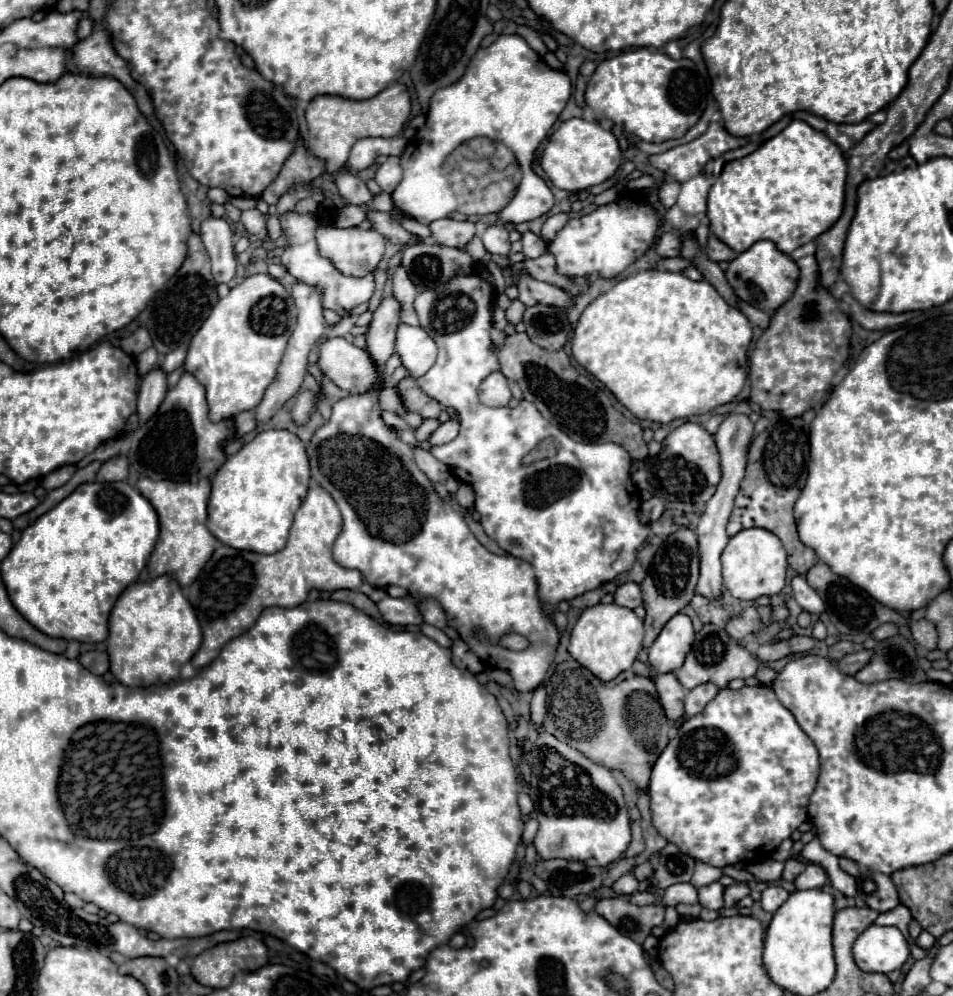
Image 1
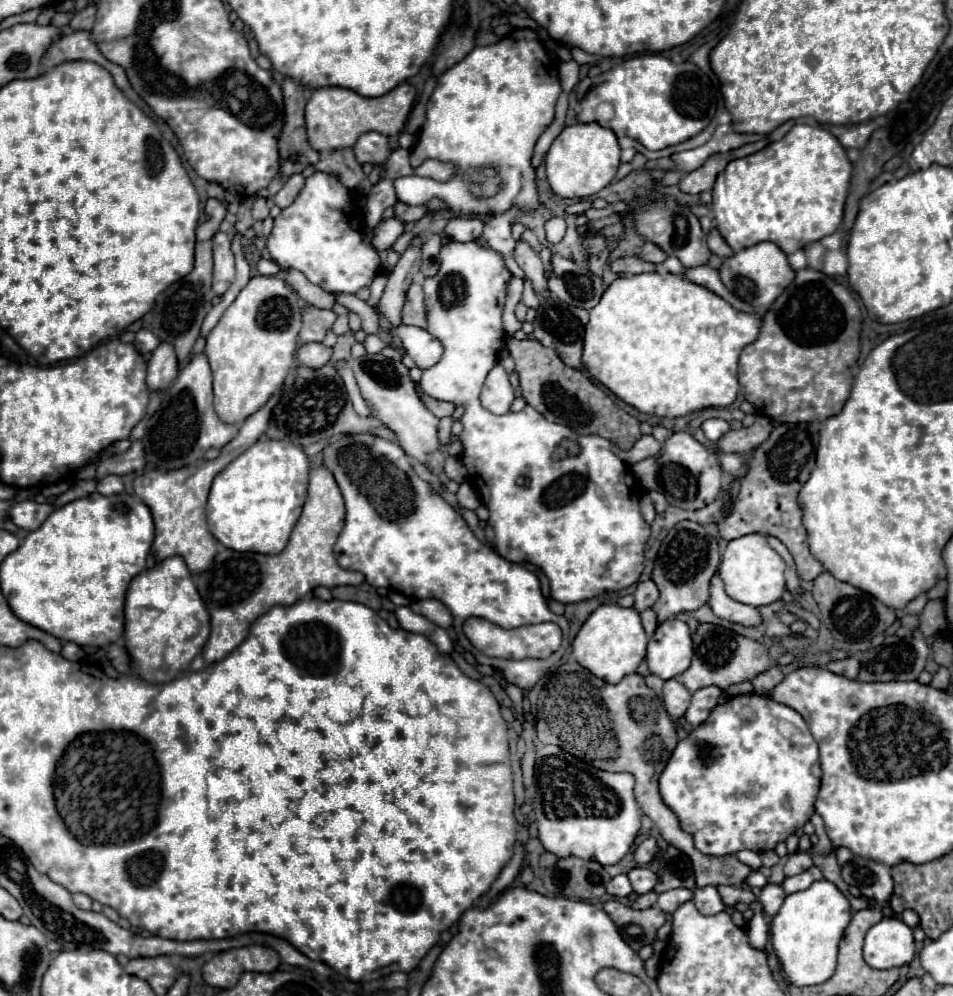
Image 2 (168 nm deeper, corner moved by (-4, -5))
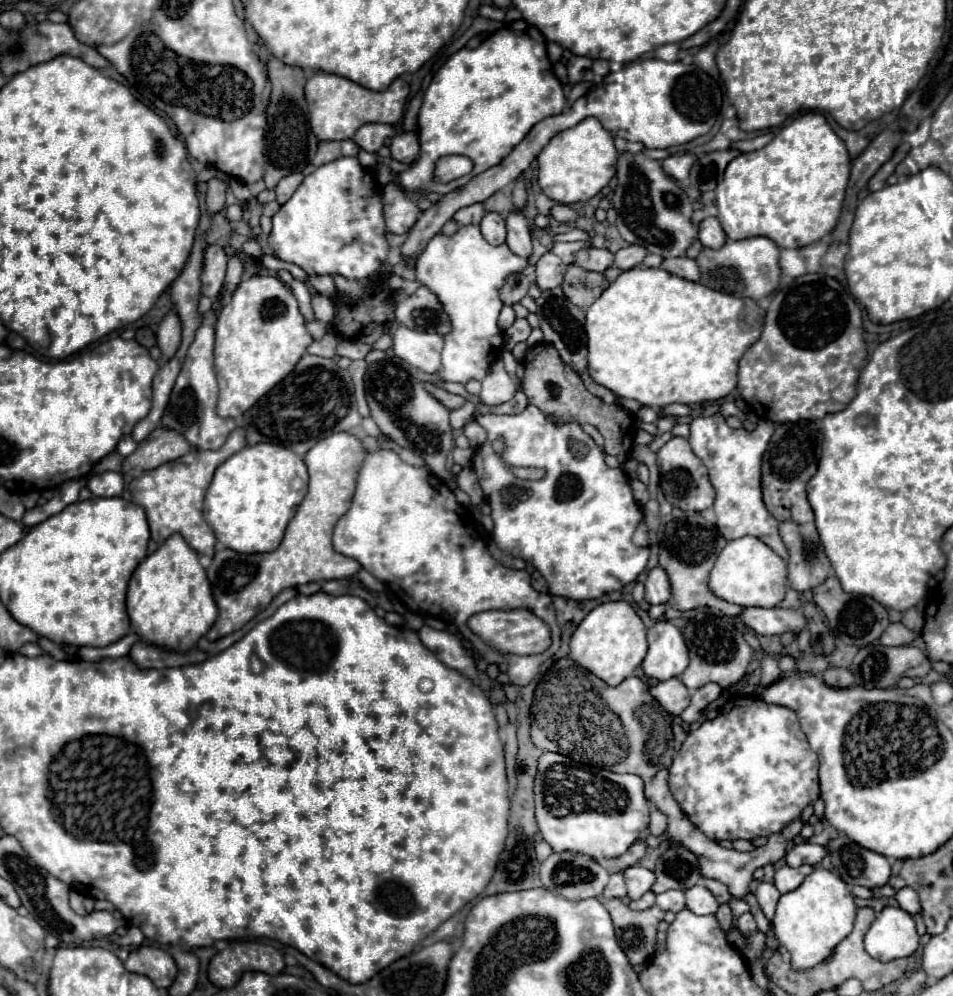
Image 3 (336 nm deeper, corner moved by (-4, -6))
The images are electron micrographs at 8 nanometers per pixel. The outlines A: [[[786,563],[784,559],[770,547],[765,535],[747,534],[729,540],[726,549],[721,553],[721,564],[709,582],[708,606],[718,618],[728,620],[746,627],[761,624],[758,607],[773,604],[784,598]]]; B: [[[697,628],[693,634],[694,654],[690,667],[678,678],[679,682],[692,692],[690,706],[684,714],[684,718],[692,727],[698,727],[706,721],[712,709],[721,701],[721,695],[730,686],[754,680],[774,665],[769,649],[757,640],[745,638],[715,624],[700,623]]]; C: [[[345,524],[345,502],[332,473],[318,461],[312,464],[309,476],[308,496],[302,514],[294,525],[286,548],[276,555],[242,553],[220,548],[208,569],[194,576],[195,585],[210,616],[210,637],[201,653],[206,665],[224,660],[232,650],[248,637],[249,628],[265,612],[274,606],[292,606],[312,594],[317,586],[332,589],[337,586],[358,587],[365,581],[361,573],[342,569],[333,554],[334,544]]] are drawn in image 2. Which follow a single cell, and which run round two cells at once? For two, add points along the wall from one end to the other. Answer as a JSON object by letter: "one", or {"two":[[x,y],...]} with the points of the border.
{"A":{"two":[[718,570],[723,581],[724,590],[733,599],[753,605],[757,609]]},"B":{"two":[[723,692],[716,685],[706,685],[692,693]]},"C":"one"}

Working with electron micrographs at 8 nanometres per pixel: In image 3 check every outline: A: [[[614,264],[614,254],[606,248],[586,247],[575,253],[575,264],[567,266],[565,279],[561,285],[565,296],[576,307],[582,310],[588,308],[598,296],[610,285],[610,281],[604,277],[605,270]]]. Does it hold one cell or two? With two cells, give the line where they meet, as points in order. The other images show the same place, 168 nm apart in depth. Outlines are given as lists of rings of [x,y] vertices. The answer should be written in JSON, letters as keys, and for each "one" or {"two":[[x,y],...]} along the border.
{"A":{"two":[[575,264],[577,263],[587,270],[601,272]]}}

